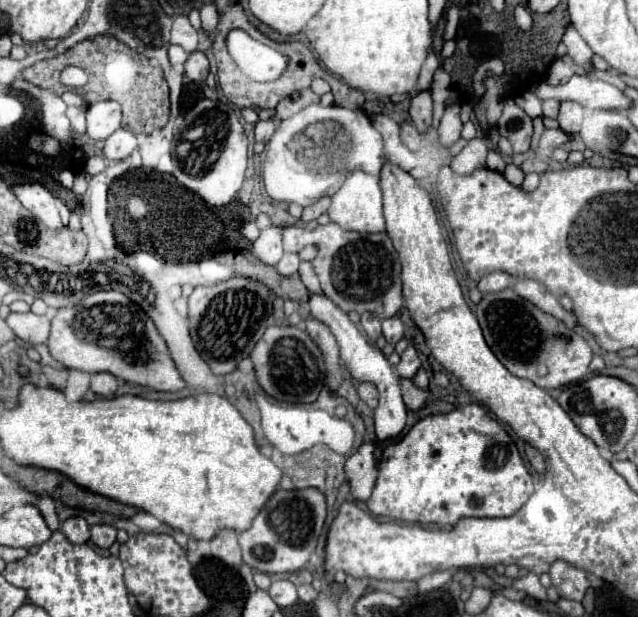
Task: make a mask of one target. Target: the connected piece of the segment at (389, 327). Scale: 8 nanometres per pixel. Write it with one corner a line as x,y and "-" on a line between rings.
399,314
383,320
383,336
389,344
397,344
403,338
403,322
401,322

